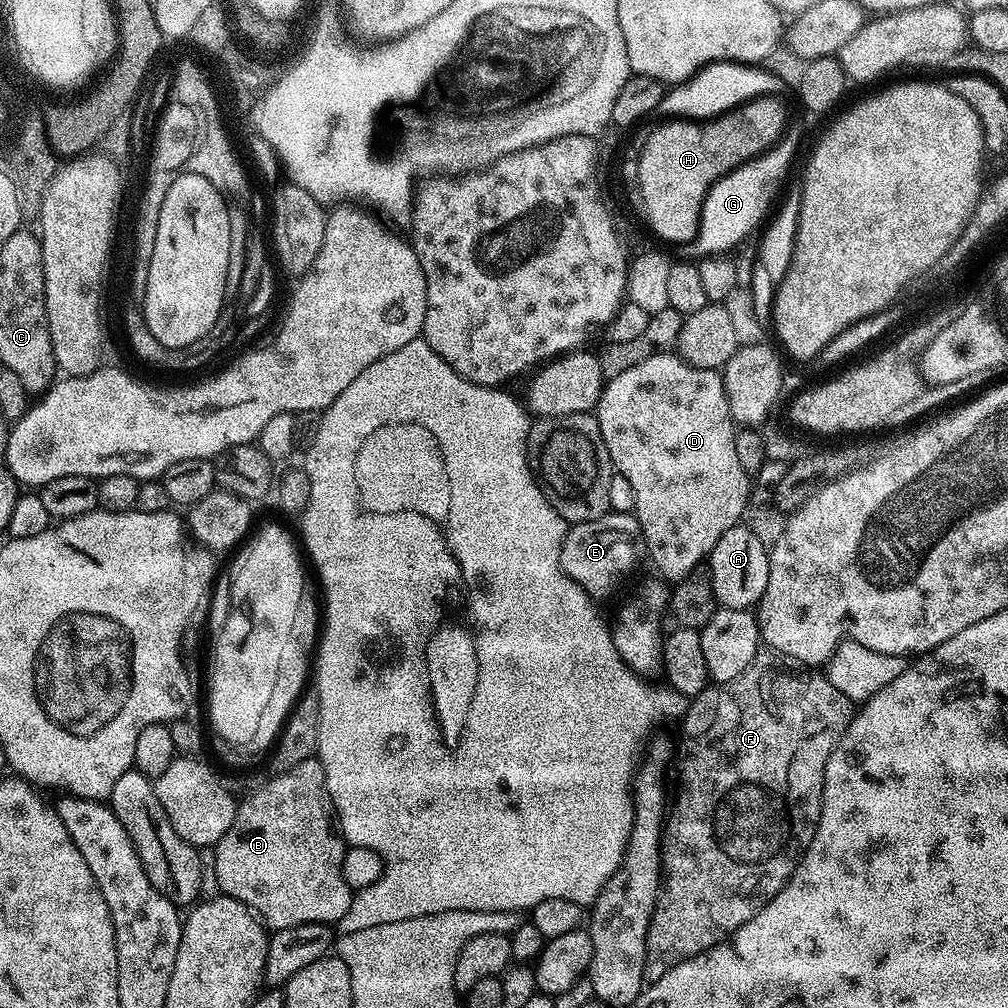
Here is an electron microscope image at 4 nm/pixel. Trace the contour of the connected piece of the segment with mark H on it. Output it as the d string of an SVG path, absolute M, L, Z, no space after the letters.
M775 95L757 96L737 108L731 108L721 116L707 120L694 121L687 118L676 118L671 122L661 123L650 135L645 149L640 154L638 166L638 182L640 183L641 202L644 203L644 215L647 227L652 227L664 240L672 244L684 244L695 240L700 230L700 215L704 209L704 199L711 188L724 176L728 176L735 168L756 157L764 155L777 140L785 135L784 104Z

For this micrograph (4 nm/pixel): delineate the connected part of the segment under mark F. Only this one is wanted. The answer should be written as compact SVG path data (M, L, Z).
M771 651L757 652L756 659L738 679L725 684L713 683L703 688L697 696L691 697L688 710L682 717L684 761L680 764L680 793L676 796L676 805L673 808L671 805L662 829L660 841L662 891L648 923L648 949L644 959L645 981L651 982L662 978L662 974L666 974L676 964L703 952L709 952L717 944L725 943L746 922L750 922L750 918L754 918L758 910L762 910L765 904L769 904L780 893L782 886L792 877L796 862L802 855L802 849L814 838L816 823L820 820L822 810L826 762L830 762L830 754L836 749L836 743L843 738L845 730L850 726L854 715L854 701L846 698L842 690L831 684L823 671L797 670L795 667L776 668L775 659L777 660L777 657Z

